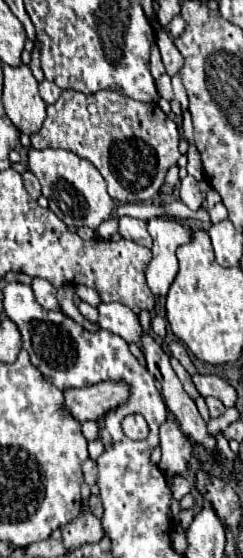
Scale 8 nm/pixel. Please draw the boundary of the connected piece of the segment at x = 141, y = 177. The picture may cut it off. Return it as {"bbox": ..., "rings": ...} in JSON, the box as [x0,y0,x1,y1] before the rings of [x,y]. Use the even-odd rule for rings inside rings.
{"bbox":[30,90,180,202],"rings":[[[64,90],[56,104],[48,106],[48,116],[44,120],[44,126],[38,134],[30,136],[32,148],[46,150],[46,148],[62,148],[72,150],[80,158],[92,162],[96,170],[102,174],[102,178],[108,184],[108,194],[118,202],[142,202],[160,192],[160,186],[164,184],[164,176],[170,166],[176,164],[180,158],[178,152],[178,126],[162,114],[162,110],[154,104],[142,104],[132,98],[126,98],[118,92],[102,90],[96,94],[82,94],[76,90]]]}

